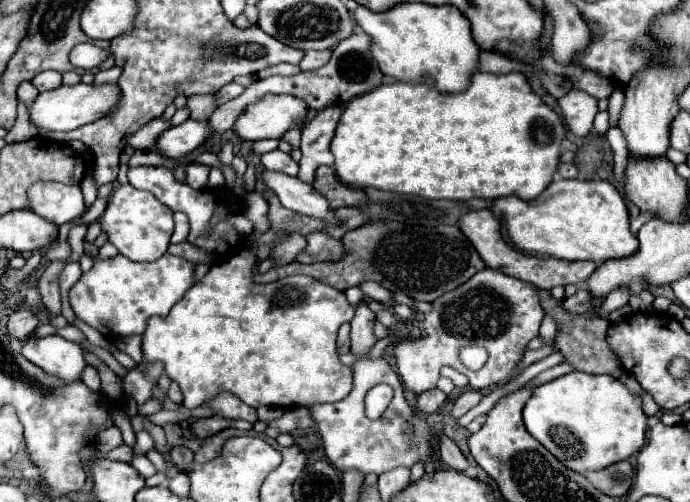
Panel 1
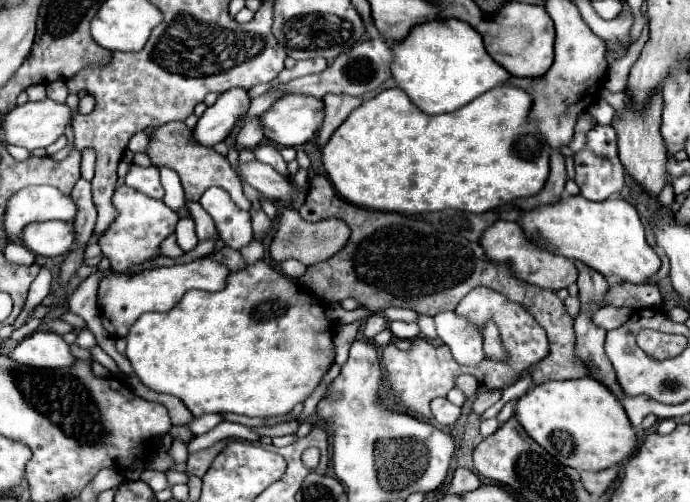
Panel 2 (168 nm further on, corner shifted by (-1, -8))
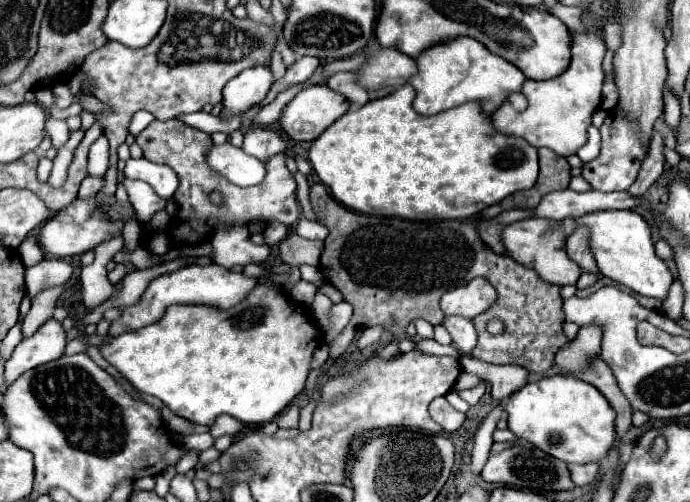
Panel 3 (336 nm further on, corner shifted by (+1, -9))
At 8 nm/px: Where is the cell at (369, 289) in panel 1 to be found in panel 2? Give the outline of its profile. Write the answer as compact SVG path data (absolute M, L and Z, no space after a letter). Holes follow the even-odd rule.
M386 308L384 316L388 320L402 320L402 322L416 322L418 320L418 312L414 310L406 310L406 308Z

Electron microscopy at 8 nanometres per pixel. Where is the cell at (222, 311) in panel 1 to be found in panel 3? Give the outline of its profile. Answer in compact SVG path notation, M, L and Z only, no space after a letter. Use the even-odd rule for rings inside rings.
M258 283L242 303L230 309L216 309L212 305L170 305L160 321L122 333L108 345L100 345L100 351L138 391L158 397L176 415L188 421L212 425L218 415L228 413L238 421L260 425L272 421L304 389L312 355L322 343L322 329L310 323L306 313L296 309L286 295L274 291L268 283Z

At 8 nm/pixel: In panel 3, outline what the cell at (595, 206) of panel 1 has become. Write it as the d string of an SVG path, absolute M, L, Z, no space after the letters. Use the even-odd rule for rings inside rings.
M592 211L588 215L582 215L576 219L560 221L560 229L566 237L576 227L590 229L588 247L604 277L610 277L612 281L626 285L634 293L640 293L646 297L664 299L668 295L668 289L674 279L672 279L666 263L662 259L658 259L654 253L650 225L636 211Z

